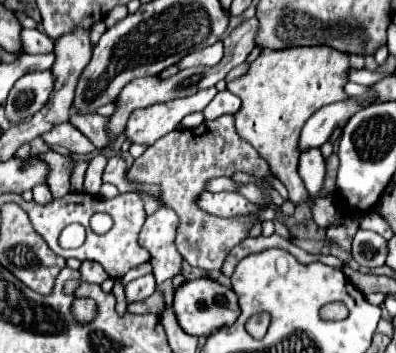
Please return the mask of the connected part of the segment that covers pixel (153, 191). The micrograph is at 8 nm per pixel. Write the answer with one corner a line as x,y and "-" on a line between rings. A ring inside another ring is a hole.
115,155
107,161
107,167
103,171
103,183
115,185
119,193
147,193
153,195
157,201
161,199
161,189
157,189
157,185
141,185
127,179
127,163
121,155

